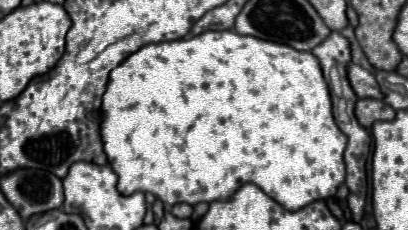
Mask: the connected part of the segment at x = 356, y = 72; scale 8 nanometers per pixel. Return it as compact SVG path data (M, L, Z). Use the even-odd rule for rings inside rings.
M348 64L346 72L348 72L350 86L354 88L358 98L382 98L378 82L376 82L376 78L368 70L364 70L358 64Z

